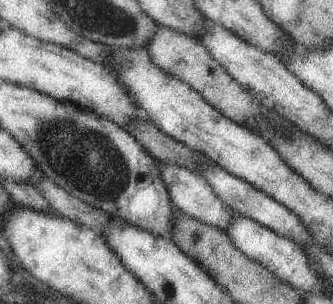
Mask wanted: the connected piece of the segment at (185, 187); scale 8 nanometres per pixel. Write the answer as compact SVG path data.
M159 164L159 176L169 192L169 200L173 208L179 208L183 214L201 220L203 224L215 226L219 230L227 230L231 222L233 210L227 208L219 196L215 196L213 188L189 168L181 168L177 164Z

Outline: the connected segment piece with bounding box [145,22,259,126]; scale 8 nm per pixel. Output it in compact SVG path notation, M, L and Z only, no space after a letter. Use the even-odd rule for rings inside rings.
M151 22L151 24L155 26L155 34L145 44L145 50L147 50L149 58L153 60L153 64L157 64L163 72L185 80L195 92L199 92L213 108L217 108L229 120L233 120L241 126L247 126L251 120L257 118L259 108L253 102L255 98L243 86L239 86L239 82L235 82L227 72L223 72L219 62L215 62L215 58L207 52L207 48L197 38L181 34L177 30L165 28L165 26L159 26L155 22Z

